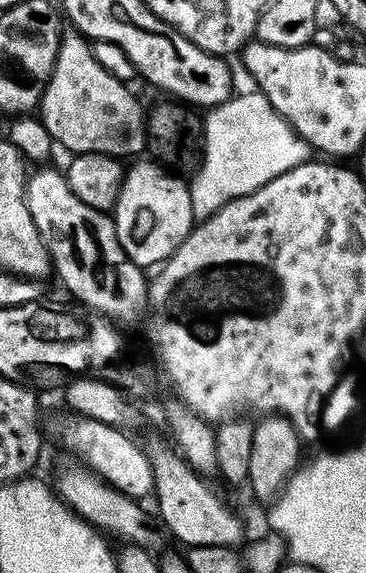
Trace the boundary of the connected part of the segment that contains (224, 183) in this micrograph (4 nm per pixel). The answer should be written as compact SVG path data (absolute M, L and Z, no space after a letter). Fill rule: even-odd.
M234 94L204 116L203 154L196 168L197 176L189 183L194 220L214 215L232 199L250 195L255 189L267 185L267 181L306 162L306 155L301 154L301 136L269 104L265 95L252 94Z

